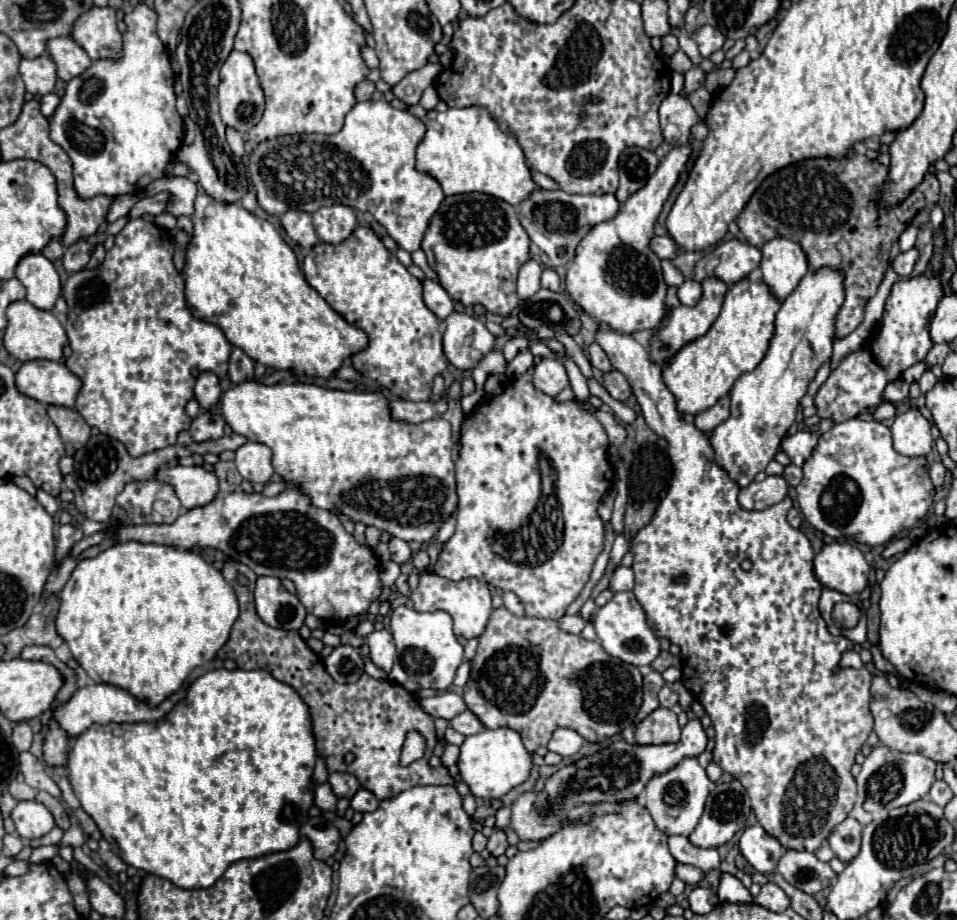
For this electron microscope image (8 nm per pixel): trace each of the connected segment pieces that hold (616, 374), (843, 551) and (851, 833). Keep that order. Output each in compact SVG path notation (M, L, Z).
M610 370L604 372L602 376L602 386L608 390L608 394L618 400L618 402L626 402L632 396L632 388L626 380L626 376L620 370Z
M824 544L822 550L814 556L812 564L814 576L822 586L838 590L846 596L862 592L868 584L870 564L864 560L864 554L852 544Z
M846 818L842 824L838 824L830 838L828 844L836 858L840 858L844 864L854 860L860 852L860 840L862 840L862 826L854 818Z

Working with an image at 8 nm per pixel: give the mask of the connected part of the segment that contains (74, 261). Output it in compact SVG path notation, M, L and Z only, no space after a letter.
M74 242L72 246L66 248L64 256L62 256L62 264L66 268L66 272L74 272L74 270L84 270L88 260L90 260L90 250L94 250L94 244L90 242Z

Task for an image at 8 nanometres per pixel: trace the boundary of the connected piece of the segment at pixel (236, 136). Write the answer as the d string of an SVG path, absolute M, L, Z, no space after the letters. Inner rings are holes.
M226 128L226 138L230 138L230 148L232 148L232 152L234 154L238 154L238 156L242 156L244 154L244 140L242 140L242 134L238 132L238 130L234 130L234 128Z

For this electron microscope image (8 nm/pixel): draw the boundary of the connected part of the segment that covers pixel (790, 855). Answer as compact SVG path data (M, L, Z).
M786 850L778 860L778 872L784 880L806 894L816 894L830 886L830 880L836 876L830 864L820 862L814 854L806 850Z

